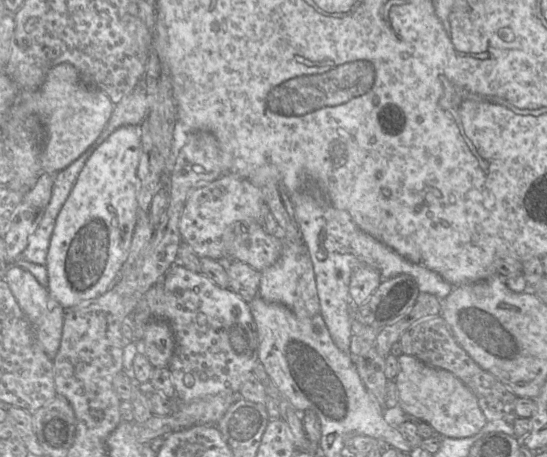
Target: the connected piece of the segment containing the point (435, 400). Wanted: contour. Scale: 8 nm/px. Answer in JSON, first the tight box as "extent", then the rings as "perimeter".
{"extent":[395,353,487,438],"perimeter":[[[404,353],[398,357],[398,365],[395,383],[398,405],[404,414],[428,423],[439,436],[450,438],[474,436],[487,423],[476,396],[451,372],[429,366]]]}

